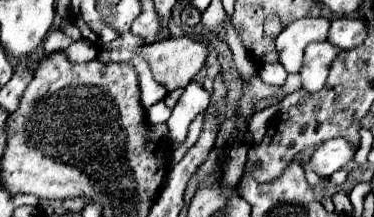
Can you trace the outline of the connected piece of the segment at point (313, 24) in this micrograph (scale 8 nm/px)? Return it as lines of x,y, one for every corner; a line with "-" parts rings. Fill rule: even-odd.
305,17
287,25
275,39
279,63
287,73
297,73
301,69
303,51
313,41
325,41
329,31
329,19
325,17

